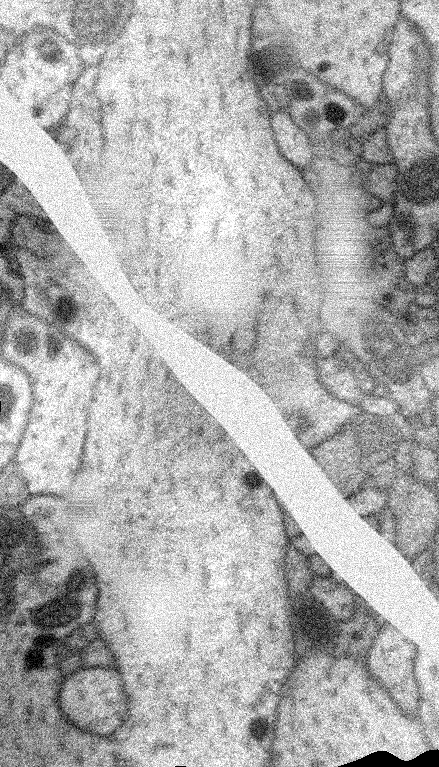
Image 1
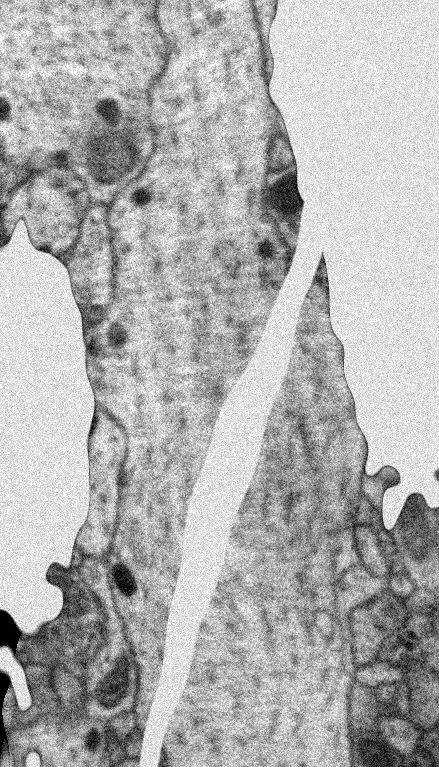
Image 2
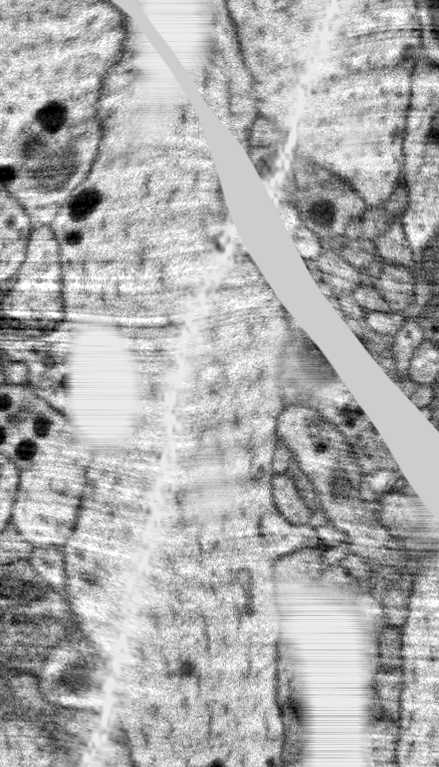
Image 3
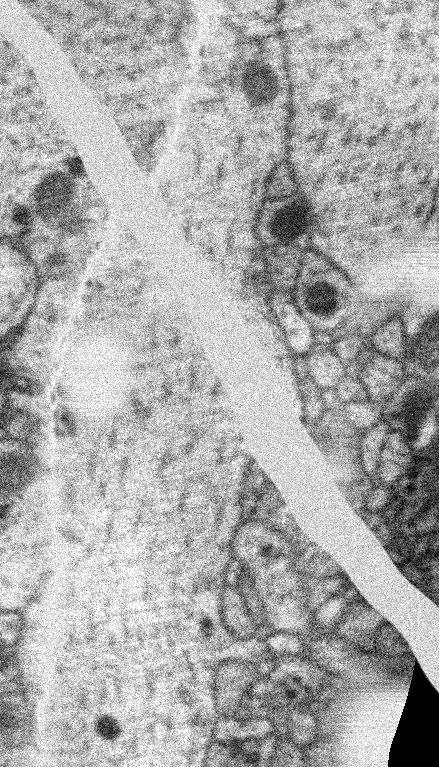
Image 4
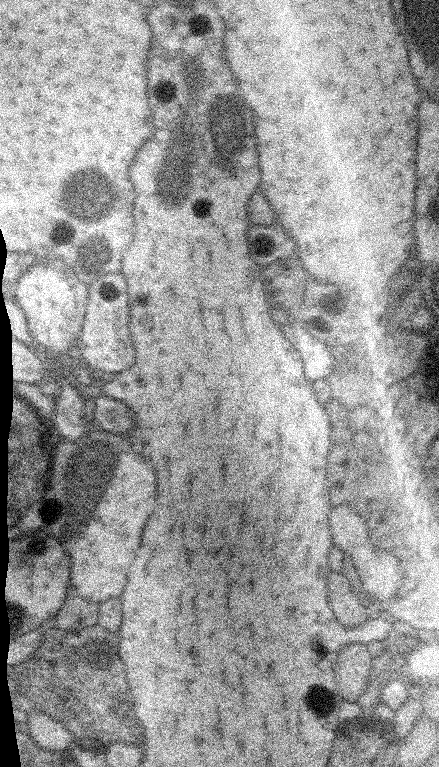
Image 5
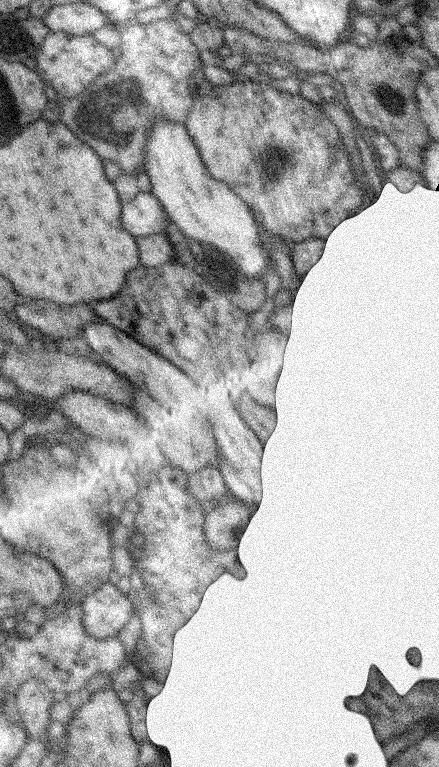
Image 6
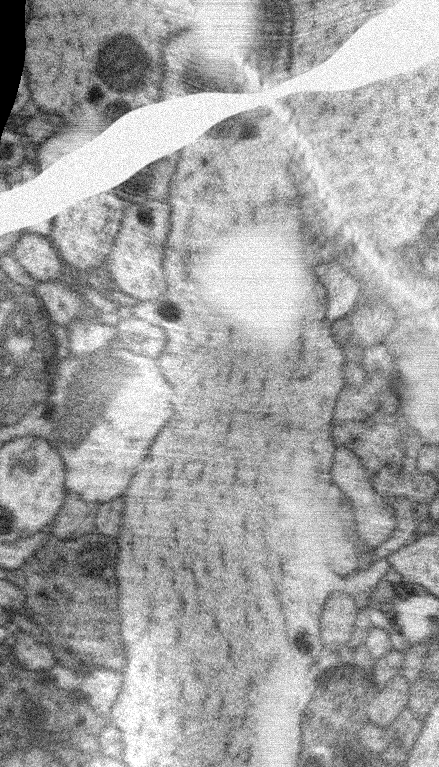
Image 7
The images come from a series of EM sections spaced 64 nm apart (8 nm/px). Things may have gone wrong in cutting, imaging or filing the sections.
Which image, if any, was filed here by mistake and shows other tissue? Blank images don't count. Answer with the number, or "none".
6

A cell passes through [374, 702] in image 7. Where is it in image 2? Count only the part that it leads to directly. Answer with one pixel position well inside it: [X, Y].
[429, 698]

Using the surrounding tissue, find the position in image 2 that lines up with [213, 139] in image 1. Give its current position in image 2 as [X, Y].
[226, 267]

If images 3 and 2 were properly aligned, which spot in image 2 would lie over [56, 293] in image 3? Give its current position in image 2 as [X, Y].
[109, 276]

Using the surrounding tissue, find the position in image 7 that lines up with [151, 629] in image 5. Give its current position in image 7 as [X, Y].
[147, 540]

